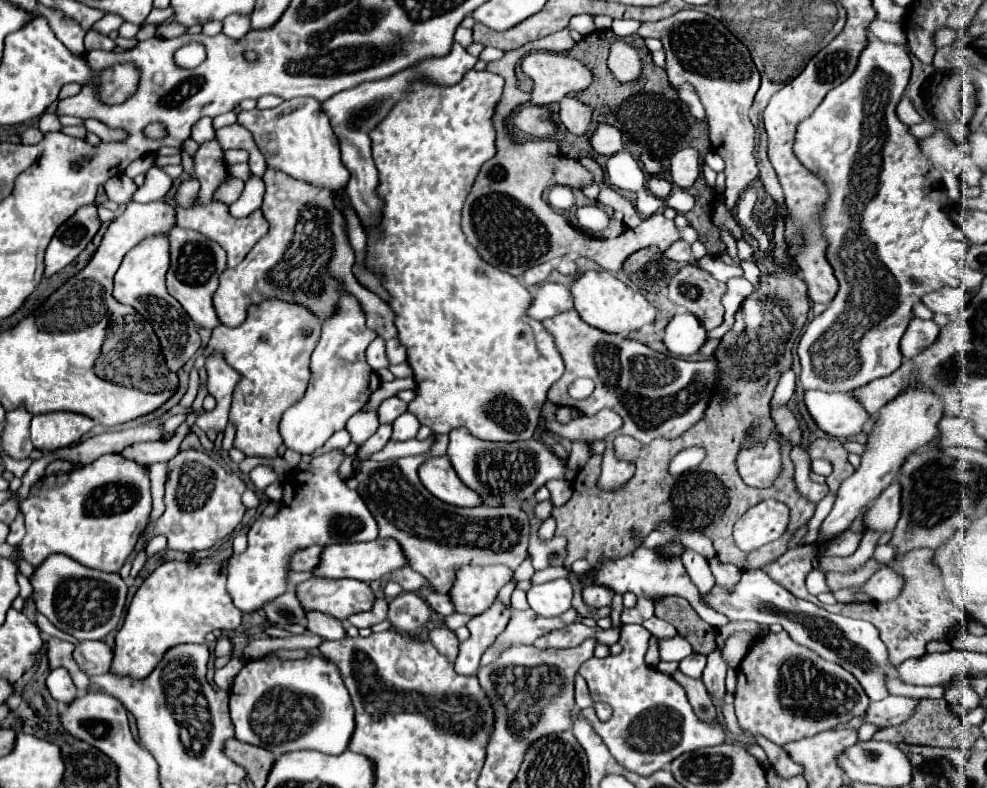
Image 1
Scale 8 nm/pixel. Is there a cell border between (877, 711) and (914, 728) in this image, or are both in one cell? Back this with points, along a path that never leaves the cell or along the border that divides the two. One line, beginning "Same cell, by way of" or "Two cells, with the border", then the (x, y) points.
Two cells, with the border (879, 729), (906, 723), (906, 720), (909, 720), (910, 716), (913, 716), (914, 710), (917, 708), (918, 700)

